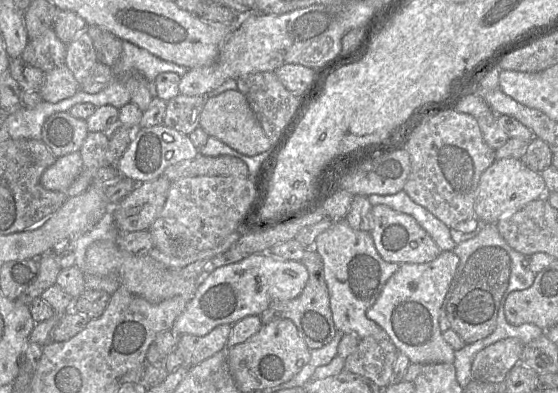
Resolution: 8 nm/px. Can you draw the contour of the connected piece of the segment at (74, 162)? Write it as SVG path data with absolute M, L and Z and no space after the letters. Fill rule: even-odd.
M74 152L57 158L41 176L41 185L51 191L67 192L84 169L80 152Z

